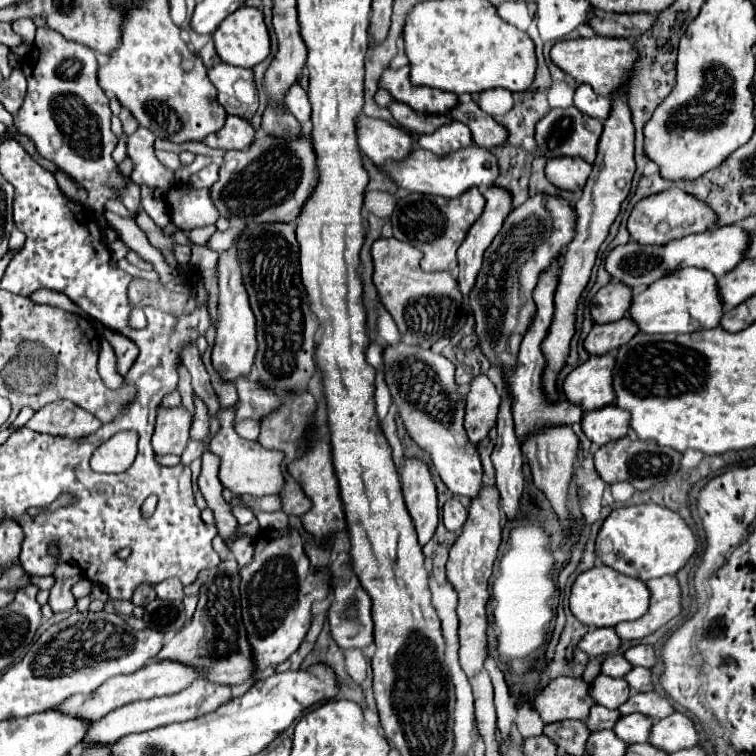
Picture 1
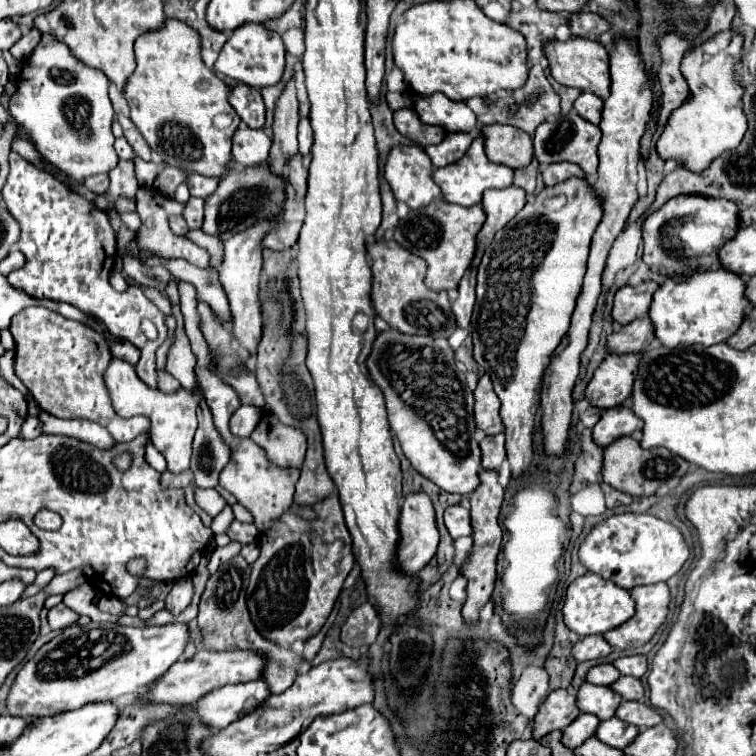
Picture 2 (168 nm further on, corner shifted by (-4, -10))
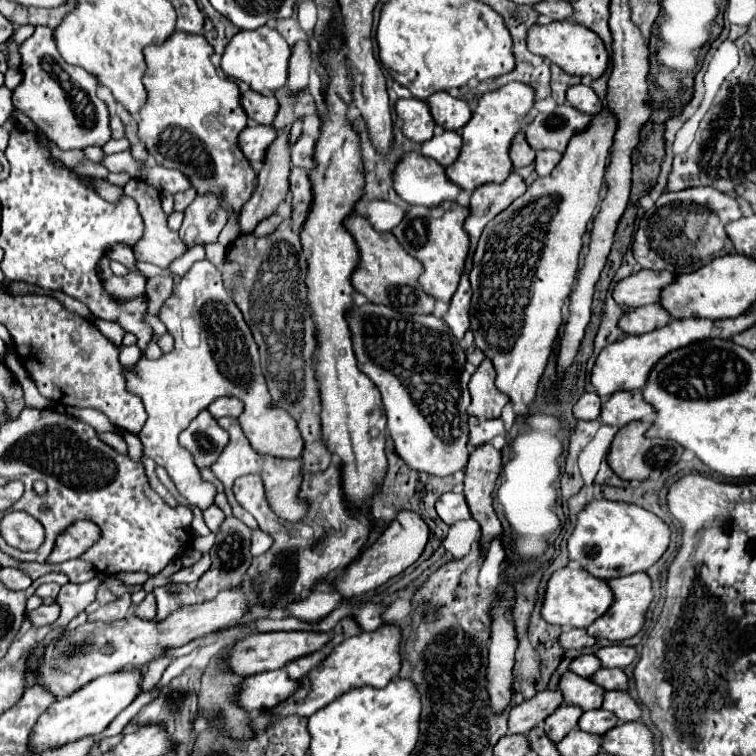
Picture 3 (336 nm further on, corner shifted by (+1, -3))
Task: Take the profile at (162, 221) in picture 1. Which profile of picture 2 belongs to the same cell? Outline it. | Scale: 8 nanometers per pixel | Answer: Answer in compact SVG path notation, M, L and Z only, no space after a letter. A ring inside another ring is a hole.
M138 156L132 161L135 164L137 180L143 188L147 188L145 184L153 184L159 173L167 166L165 162L161 162L161 165L157 166L152 162L144 161Z

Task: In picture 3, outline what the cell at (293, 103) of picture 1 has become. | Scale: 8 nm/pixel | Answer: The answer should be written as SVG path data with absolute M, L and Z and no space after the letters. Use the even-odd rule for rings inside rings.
M302 135L298 139L298 143L292 147L292 163L296 167L302 167L306 171L312 171L314 169L314 145L316 141L308 135Z

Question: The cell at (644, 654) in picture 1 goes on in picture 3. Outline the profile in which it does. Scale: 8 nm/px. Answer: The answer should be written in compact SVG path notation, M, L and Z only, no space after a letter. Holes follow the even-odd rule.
M608 645L608 647L596 649L594 655L602 661L602 667L620 667L620 669L624 669L634 661L636 651L634 651L634 647Z

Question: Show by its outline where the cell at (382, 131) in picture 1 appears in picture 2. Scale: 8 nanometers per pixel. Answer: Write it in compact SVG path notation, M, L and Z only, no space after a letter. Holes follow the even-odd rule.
M417 144L393 146L385 160L385 178L397 200L419 210L431 200L441 198L439 186L431 180L433 164Z

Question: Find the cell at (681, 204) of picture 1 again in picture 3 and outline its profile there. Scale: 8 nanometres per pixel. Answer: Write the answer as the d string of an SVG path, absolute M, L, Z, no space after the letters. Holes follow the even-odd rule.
M692 187L678 193L666 191L656 201L654 209L646 211L640 219L640 229L632 245L634 259L644 269L666 269L674 275L698 271L714 257L732 251L732 243L726 233L716 235L716 229L726 227L730 221L740 217L742 211L736 197L714 191L710 187Z

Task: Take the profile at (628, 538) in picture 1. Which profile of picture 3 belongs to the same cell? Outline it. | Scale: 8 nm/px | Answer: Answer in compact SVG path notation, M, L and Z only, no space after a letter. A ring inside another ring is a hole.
M590 501L580 513L572 535L568 537L568 559L578 561L582 569L598 579L622 577L646 571L654 565L670 543L670 527L654 513L620 501Z

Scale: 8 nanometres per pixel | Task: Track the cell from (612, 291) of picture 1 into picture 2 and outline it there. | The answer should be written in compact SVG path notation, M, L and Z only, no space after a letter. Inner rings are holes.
M653 280L641 282L635 288L633 286L619 288L617 294L615 294L613 310L611 310L613 322L625 326L625 324L645 316L647 310L649 310L649 304L651 304L651 298L653 298L655 290L657 290L657 282L653 282Z

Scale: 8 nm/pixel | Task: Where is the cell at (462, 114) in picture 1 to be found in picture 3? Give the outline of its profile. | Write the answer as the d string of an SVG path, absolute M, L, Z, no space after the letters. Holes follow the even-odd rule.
M518 133L518 135L514 137L512 147L510 147L510 159L512 159L514 167L518 169L518 167L530 165L530 163L534 161L534 157L536 157L536 151L526 143L524 133Z

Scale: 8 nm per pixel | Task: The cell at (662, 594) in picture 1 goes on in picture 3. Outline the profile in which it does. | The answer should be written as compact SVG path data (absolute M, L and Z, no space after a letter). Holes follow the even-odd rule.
M632 573L632 575L626 575L626 577L616 577L616 579L610 579L606 581L610 585L610 591L614 595L614 603L610 605L610 609L598 617L586 631L600 639L608 639L612 643L618 643L618 641L624 641L624 639L630 639L634 637L642 625L644 625L644 615L646 615L646 609L650 607L654 595L652 595L652 583L650 583L650 577L646 573Z

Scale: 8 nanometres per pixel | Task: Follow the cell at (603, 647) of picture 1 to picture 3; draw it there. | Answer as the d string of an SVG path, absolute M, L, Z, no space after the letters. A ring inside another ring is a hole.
M566 629L566 631L560 633L558 643L564 649L588 649L588 647L592 647L596 643L596 639L590 637L586 633L586 629Z

